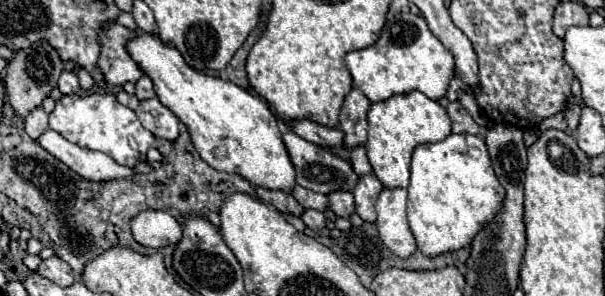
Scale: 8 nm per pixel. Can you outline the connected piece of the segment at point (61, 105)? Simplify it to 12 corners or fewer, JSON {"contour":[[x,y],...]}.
{"contour":[[113,94],[61,96],[49,126],[121,166],[167,156]]}

